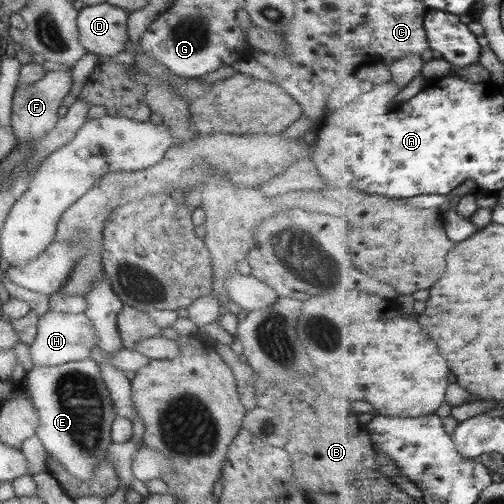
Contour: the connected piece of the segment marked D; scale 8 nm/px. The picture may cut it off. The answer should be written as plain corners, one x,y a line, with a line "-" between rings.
107,2
94,4
94,6
84,5
78,10
76,16
76,25
78,26
78,41
79,44
92,54
113,56
123,52
125,44
127,44
127,22
128,12
121,8
110,5

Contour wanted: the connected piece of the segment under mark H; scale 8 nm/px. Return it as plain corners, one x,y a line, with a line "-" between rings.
46,312
38,318
36,337
29,344
31,366
59,366
66,362
83,360
89,357
91,347
97,344
97,332
91,322
80,314

